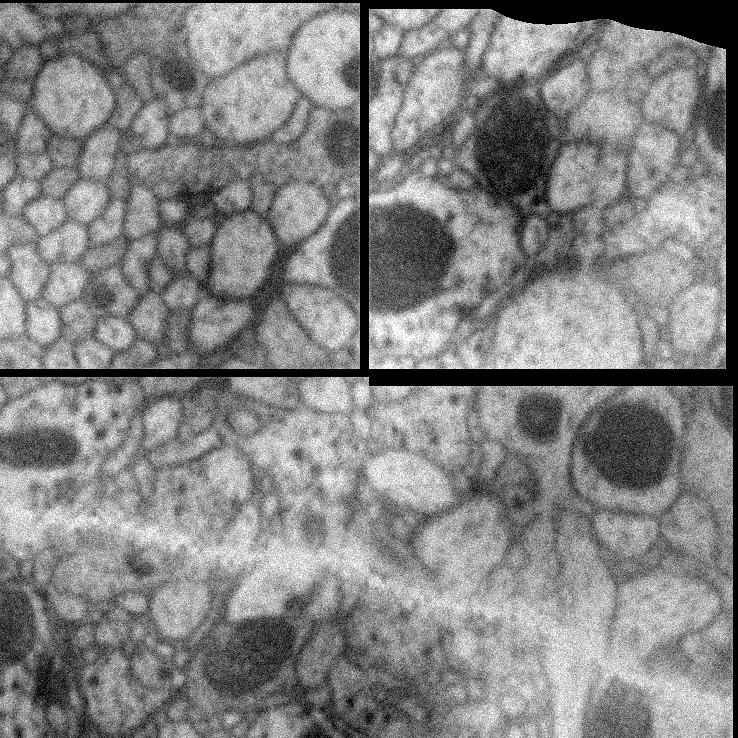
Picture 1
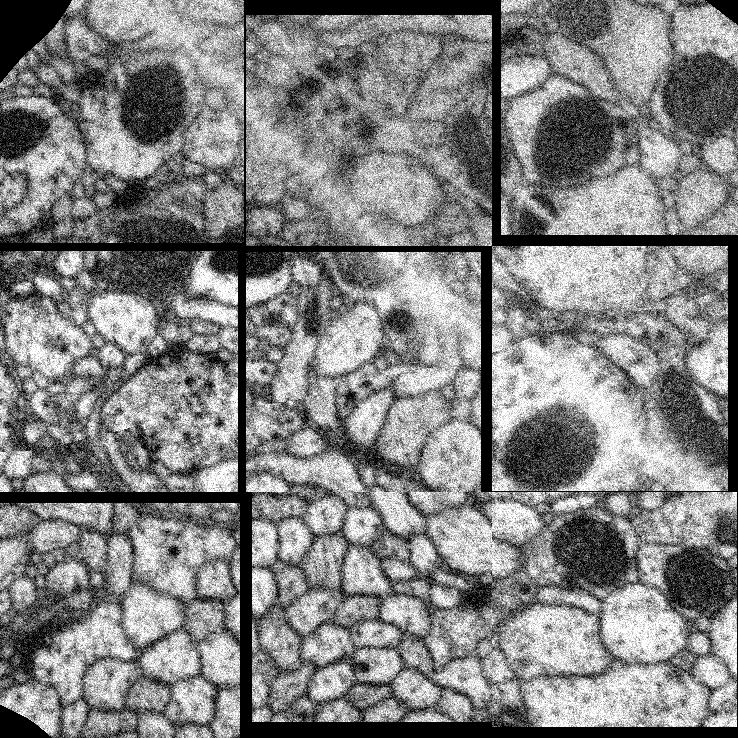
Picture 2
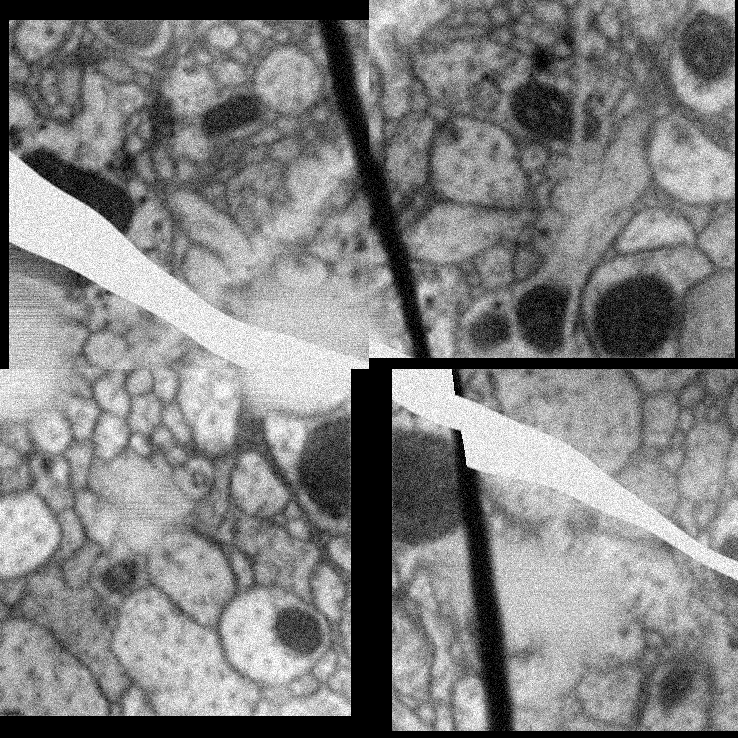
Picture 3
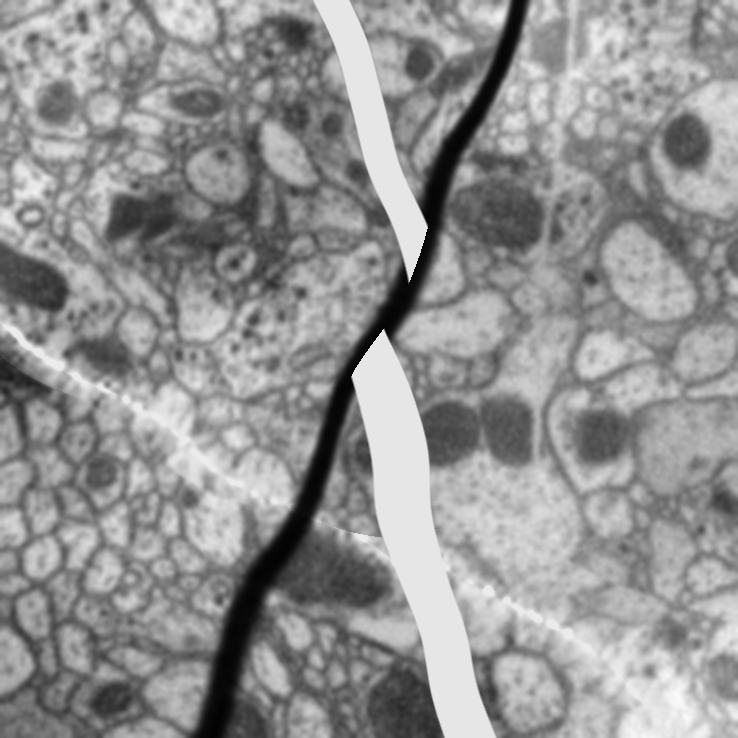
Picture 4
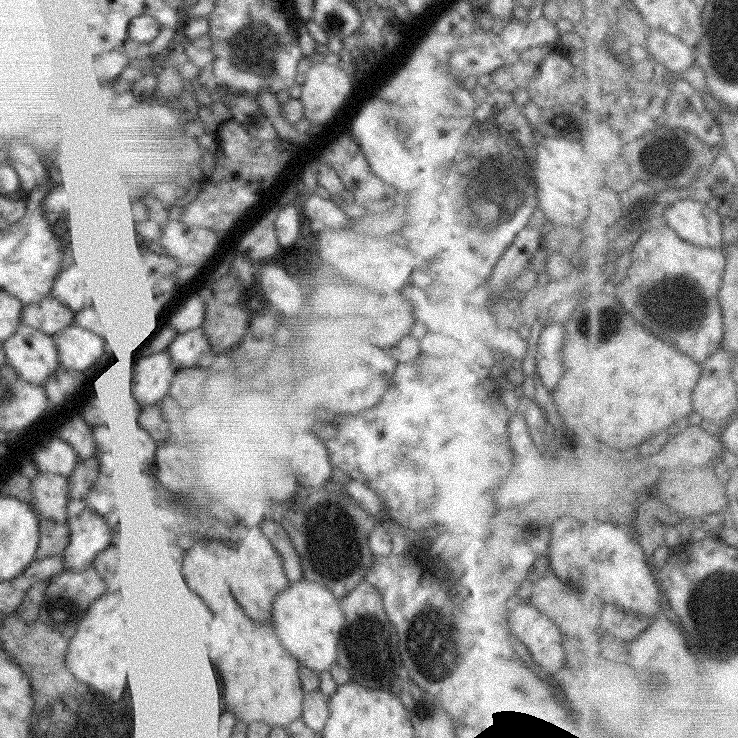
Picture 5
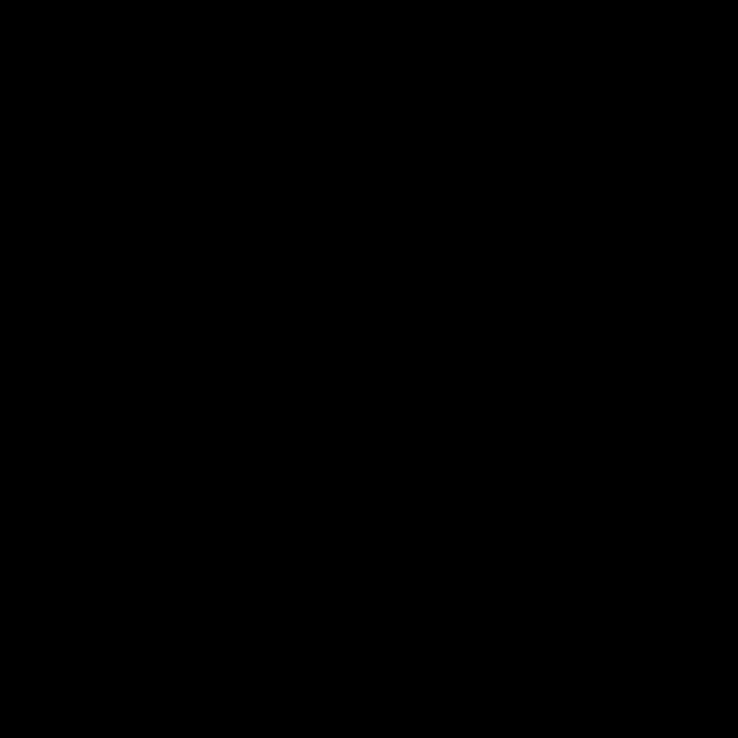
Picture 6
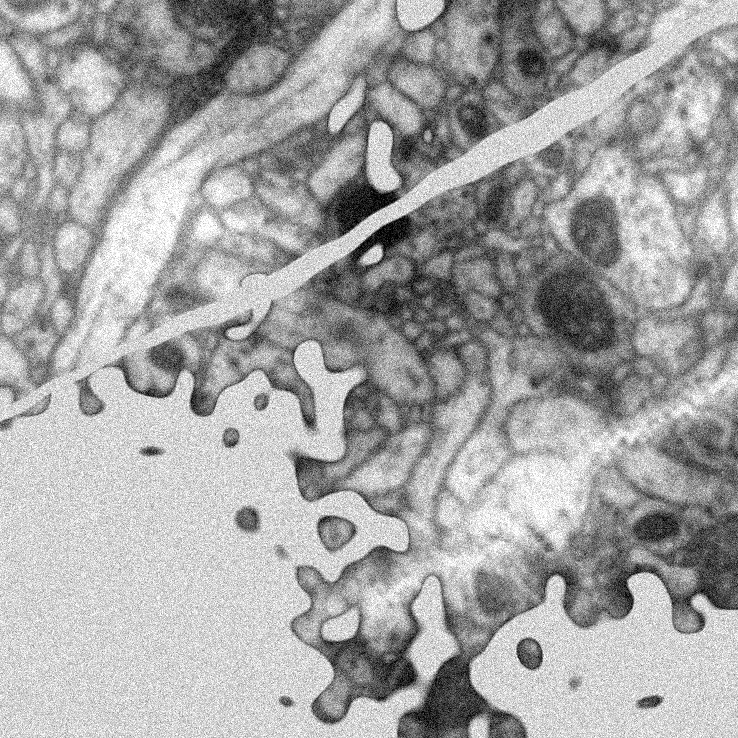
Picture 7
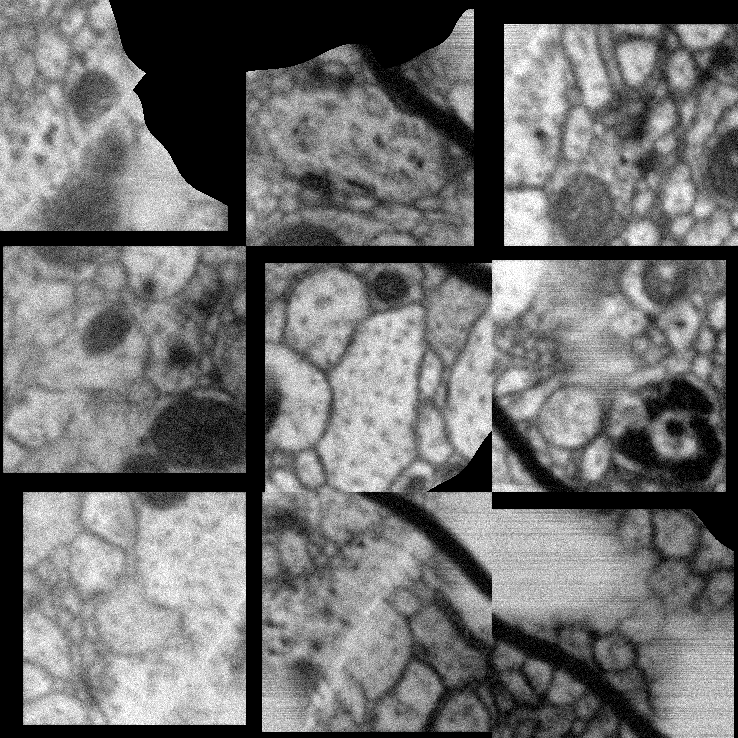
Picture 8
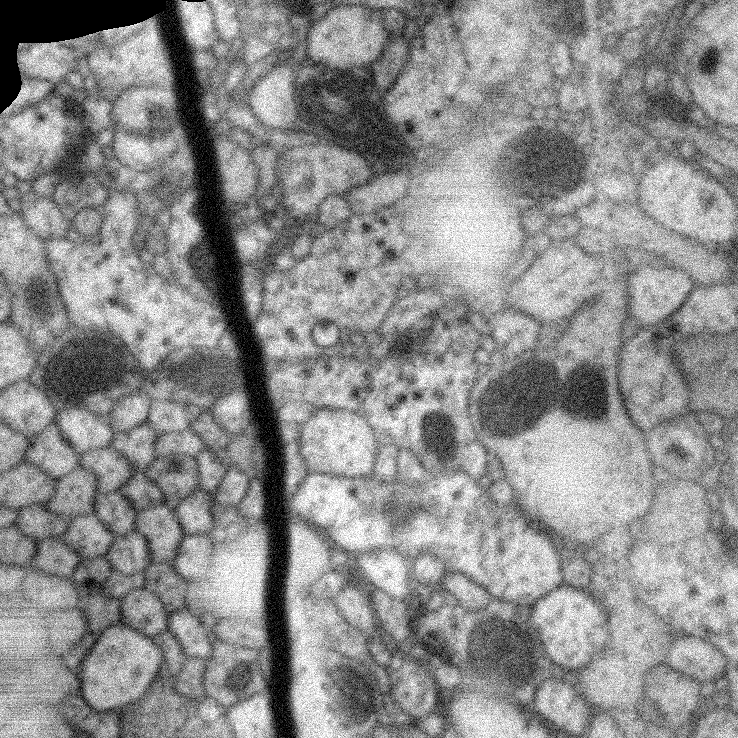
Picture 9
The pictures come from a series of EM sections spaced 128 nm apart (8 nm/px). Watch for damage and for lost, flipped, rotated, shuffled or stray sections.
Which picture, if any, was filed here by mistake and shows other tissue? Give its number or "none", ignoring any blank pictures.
7

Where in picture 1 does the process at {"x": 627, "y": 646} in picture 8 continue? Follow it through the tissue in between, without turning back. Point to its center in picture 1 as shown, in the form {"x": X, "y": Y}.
{"x": 87, "y": 199}

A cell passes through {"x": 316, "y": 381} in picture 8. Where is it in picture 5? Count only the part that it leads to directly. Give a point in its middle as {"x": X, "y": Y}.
{"x": 307, "y": 623}

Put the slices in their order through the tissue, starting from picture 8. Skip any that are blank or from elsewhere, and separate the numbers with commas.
8, 9, 4, 3, 1, 2, 5

